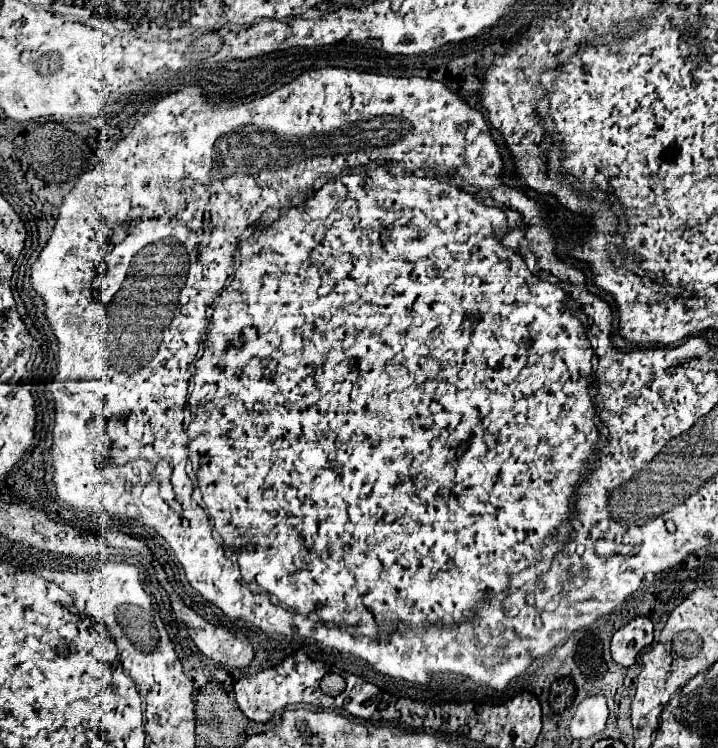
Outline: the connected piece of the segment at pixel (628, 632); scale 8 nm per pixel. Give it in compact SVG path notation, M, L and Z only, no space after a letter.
M640 616L622 626L612 636L610 652L618 664L632 666L636 662L636 654L640 654L650 644L652 644L652 622Z

